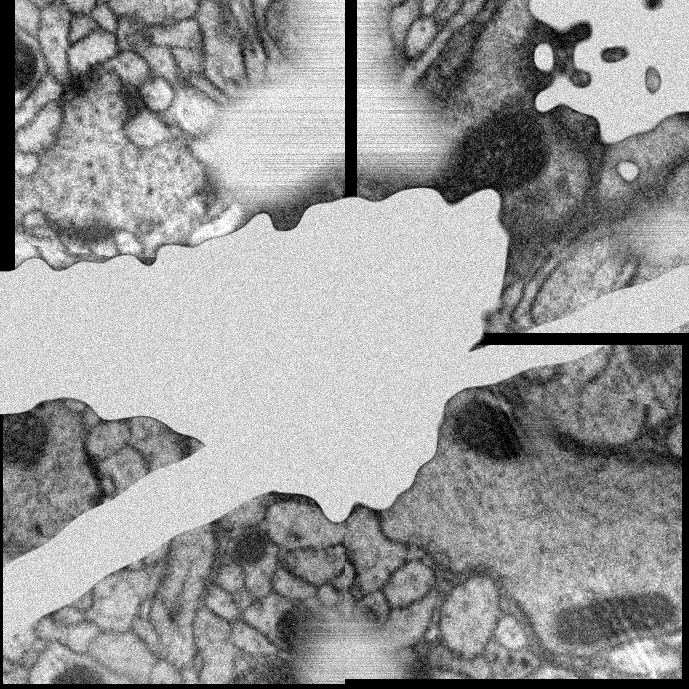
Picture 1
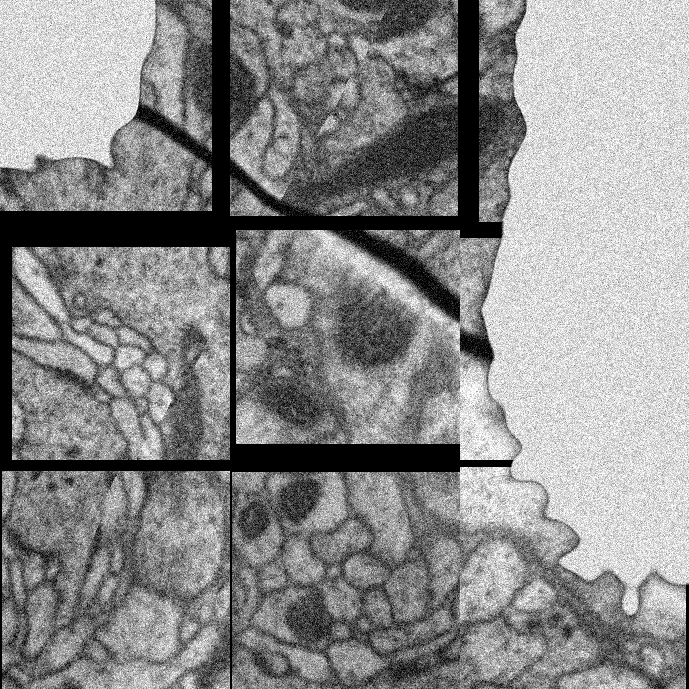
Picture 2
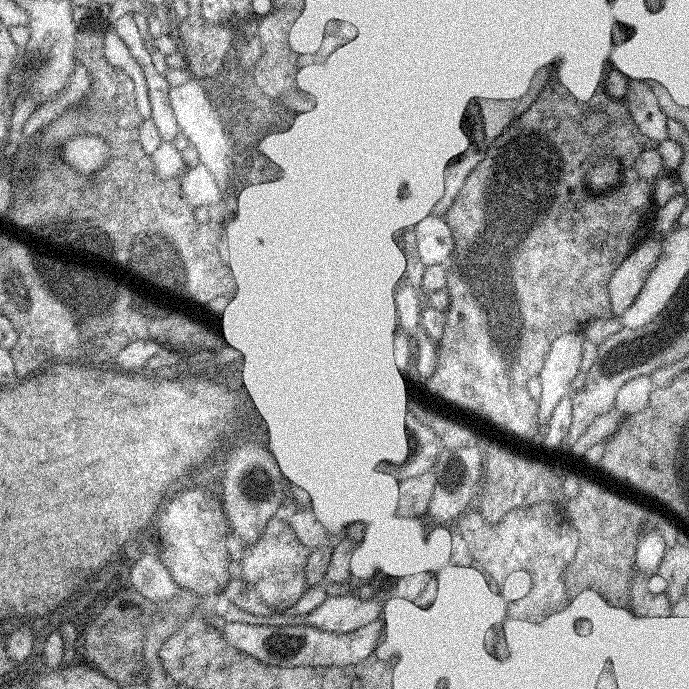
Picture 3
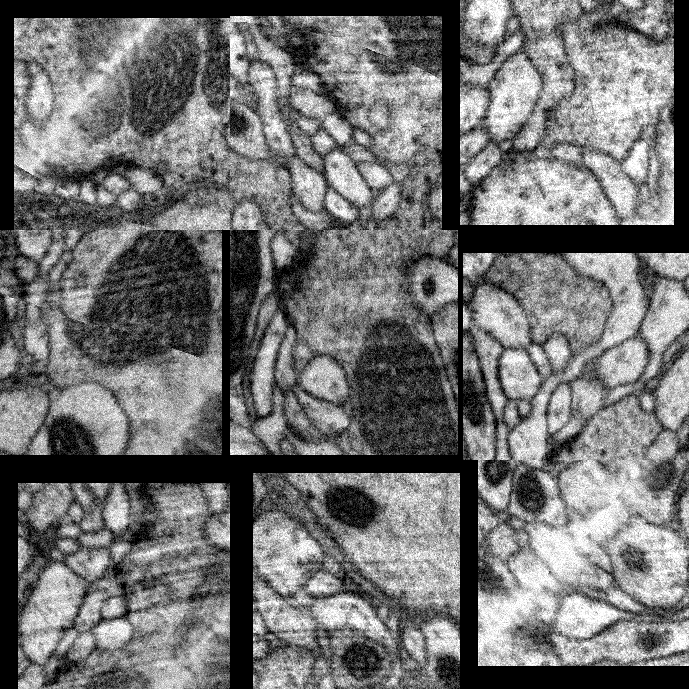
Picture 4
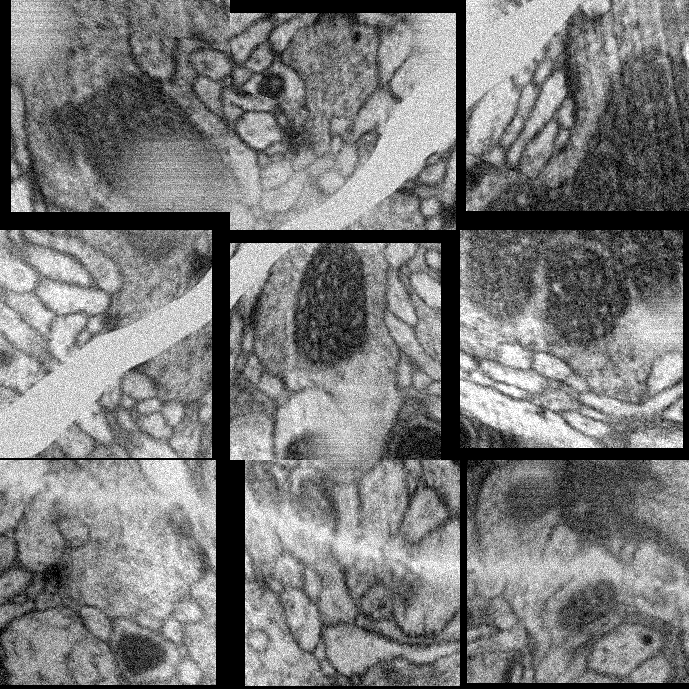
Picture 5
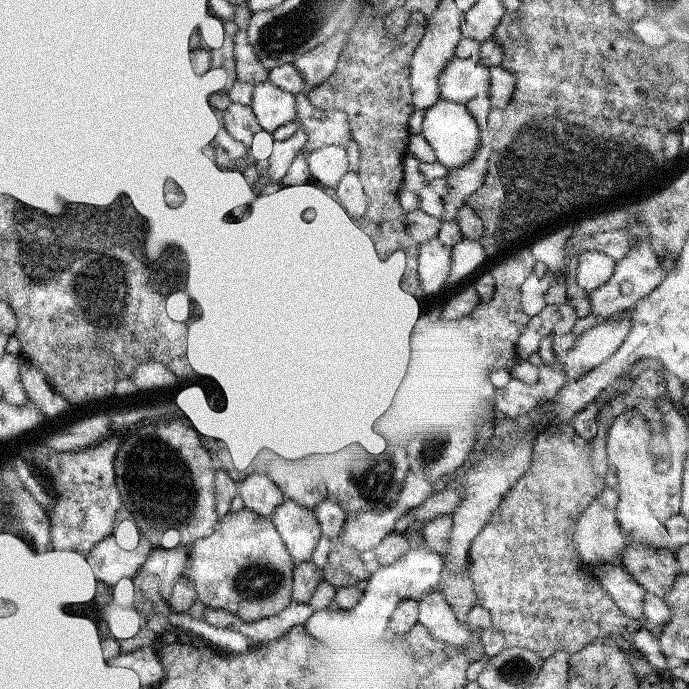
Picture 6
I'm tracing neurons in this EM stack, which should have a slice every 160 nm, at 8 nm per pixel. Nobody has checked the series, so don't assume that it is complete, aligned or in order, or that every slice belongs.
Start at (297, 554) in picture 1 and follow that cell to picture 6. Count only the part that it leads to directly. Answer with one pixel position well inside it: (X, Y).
(297, 474)

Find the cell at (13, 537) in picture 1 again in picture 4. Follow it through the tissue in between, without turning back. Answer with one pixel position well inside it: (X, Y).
(540, 13)

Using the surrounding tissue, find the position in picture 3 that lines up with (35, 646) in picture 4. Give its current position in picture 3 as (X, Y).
(234, 179)

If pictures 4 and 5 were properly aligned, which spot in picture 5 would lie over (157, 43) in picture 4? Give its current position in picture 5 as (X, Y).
(585, 262)

